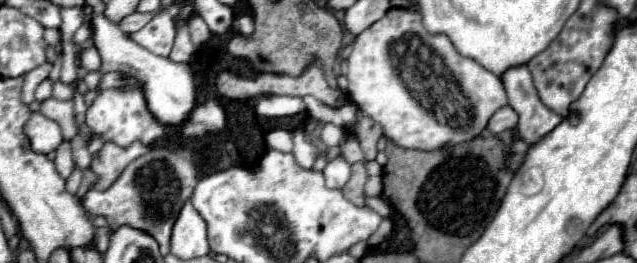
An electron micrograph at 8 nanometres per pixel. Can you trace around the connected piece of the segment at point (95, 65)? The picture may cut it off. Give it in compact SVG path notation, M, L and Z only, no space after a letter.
M94 46L88 48L88 50L84 50L84 52L80 52L80 58L82 58L82 64L84 64L84 68L88 72L100 68L100 56L98 56L98 52L96 52Z

